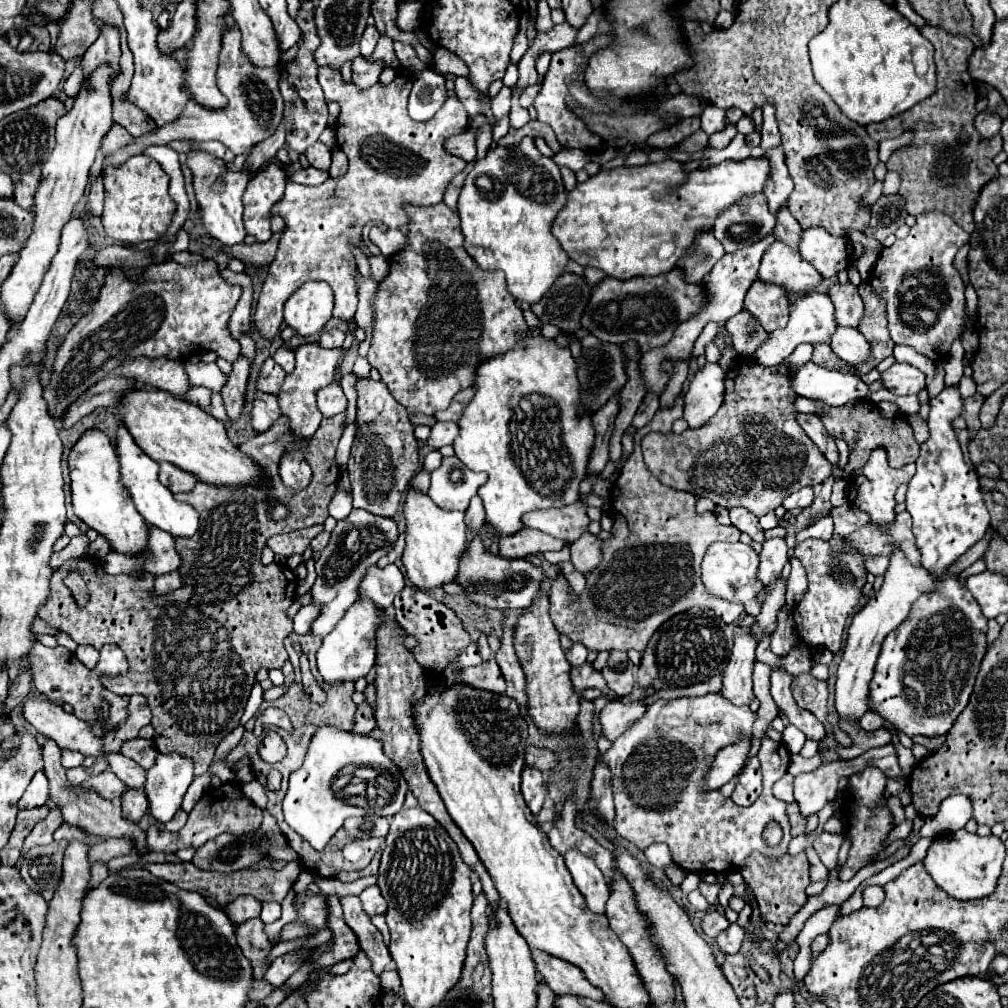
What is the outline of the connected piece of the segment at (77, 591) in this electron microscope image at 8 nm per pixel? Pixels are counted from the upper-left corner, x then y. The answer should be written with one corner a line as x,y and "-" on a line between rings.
71,569
71,571
67,573
67,577
63,579
63,583
65,583
67,589
71,591
71,595
73,595
73,599
75,599
77,605
87,605
87,601
89,601
87,585
85,585
85,581
81,579
81,573
79,573
77,569

